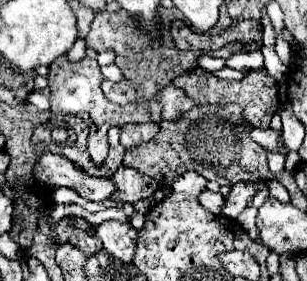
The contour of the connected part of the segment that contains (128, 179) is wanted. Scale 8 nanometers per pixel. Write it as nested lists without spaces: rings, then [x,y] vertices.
[[[120,165],[118,171],[110,177],[110,181],[116,185],[116,193],[112,193],[112,197],[110,197],[114,201],[136,203],[136,201],[150,197],[160,188],[157,181],[140,173],[138,169],[126,167],[126,165]]]

